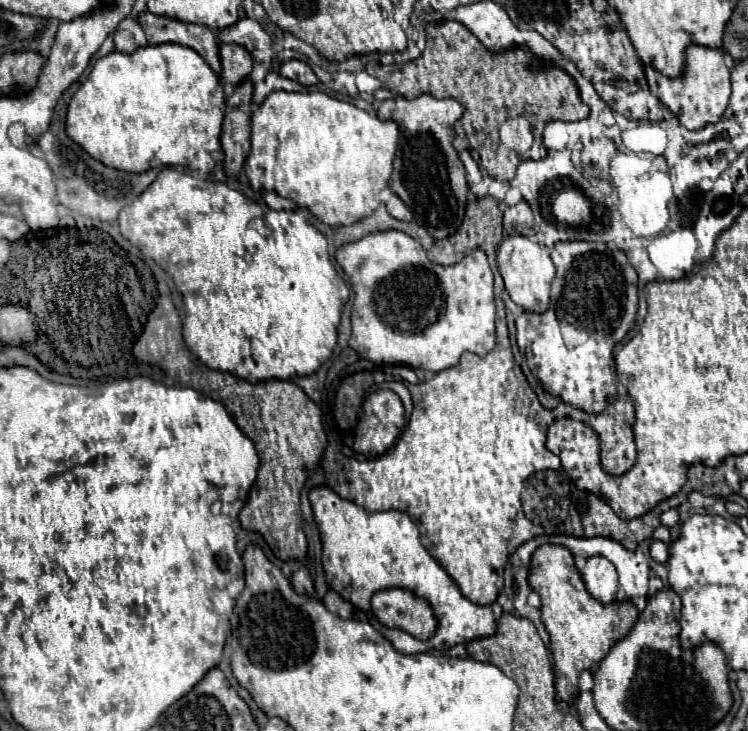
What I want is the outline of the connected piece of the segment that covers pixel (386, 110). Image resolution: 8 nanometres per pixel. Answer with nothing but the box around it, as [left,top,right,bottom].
[378,94,468,240]

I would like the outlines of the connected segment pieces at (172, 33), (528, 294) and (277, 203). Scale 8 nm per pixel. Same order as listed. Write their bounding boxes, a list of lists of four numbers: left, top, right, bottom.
[[138,12,222,76],[498,236,554,312],[264,194,296,210]]

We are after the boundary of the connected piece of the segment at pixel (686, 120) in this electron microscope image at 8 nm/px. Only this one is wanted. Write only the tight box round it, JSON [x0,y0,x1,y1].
[644,44,730,130]

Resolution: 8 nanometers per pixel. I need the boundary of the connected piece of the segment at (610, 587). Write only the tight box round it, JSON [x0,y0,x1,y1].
[582,556,618,604]

